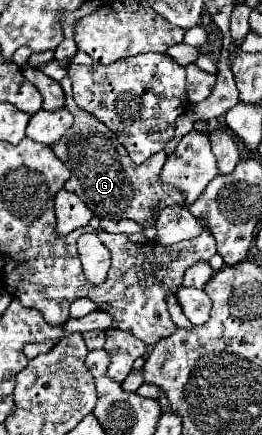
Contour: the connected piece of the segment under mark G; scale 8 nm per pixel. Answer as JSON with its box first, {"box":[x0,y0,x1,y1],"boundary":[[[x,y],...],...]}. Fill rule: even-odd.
{"box":[51,76,195,226],"boundary":[[[65,76],[59,84],[65,90],[67,110],[75,118],[69,132],[59,142],[55,142],[51,146],[53,152],[57,154],[57,158],[63,160],[65,166],[73,174],[65,182],[65,190],[75,192],[89,206],[89,210],[101,220],[105,218],[105,220],[115,220],[117,222],[117,220],[123,220],[123,218],[131,218],[131,220],[135,220],[143,226],[153,226],[163,208],[183,202],[183,194],[177,188],[161,184],[157,180],[157,174],[161,172],[165,160],[173,154],[173,150],[179,144],[181,136],[185,136],[187,132],[193,130],[195,116],[193,116],[191,110],[187,110],[185,114],[181,114],[181,118],[177,118],[175,136],[161,152],[157,152],[153,158],[145,160],[145,164],[135,164],[129,158],[127,150],[117,140],[117,136],[105,124],[101,124],[101,120],[97,120],[93,114],[81,110],[75,104],[75,98],[73,98],[73,92],[71,92],[71,80]]]}

